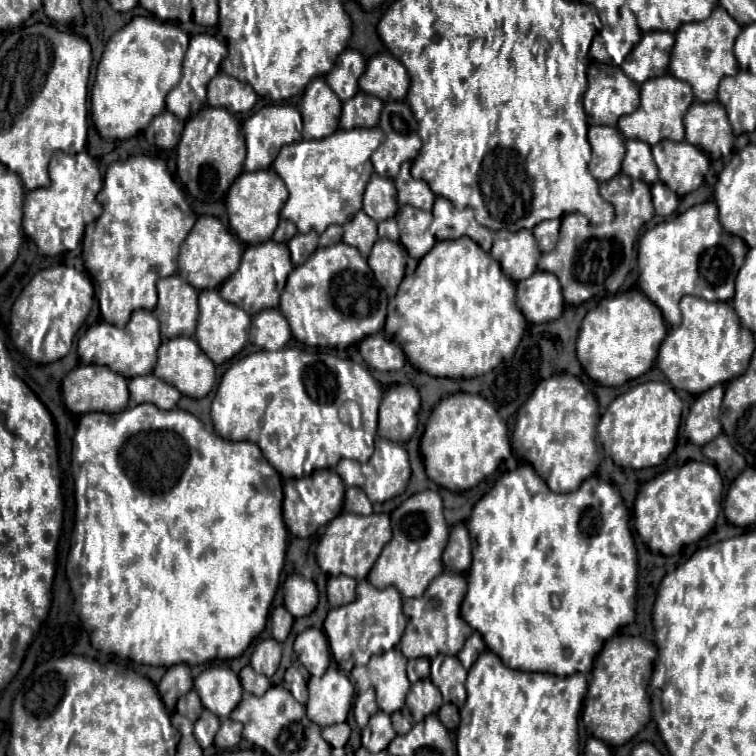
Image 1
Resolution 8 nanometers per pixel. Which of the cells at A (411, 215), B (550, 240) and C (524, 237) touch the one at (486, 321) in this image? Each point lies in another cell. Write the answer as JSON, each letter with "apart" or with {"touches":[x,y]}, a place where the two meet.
{"A":{"touches":[430,250]},"B":"apart","C":{"touches":[501,268]}}

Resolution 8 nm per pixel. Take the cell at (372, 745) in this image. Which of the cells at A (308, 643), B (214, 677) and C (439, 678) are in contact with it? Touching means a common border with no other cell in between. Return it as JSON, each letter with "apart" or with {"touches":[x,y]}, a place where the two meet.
{"A":"apart","B":"apart","C":"apart"}

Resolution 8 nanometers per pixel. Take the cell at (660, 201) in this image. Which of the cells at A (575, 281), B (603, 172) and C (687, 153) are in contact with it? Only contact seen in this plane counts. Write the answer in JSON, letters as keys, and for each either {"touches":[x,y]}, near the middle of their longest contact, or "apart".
{"A":{"touches":[651,199]},"B":"apart","C":{"touches":[668,187]}}

